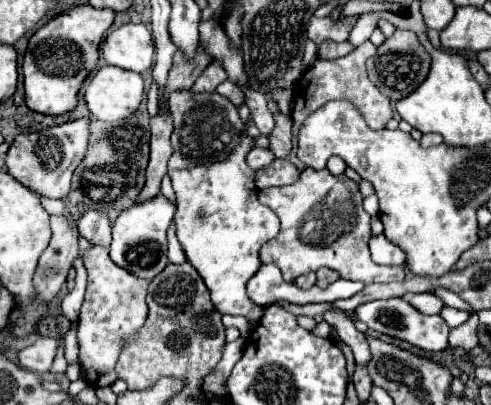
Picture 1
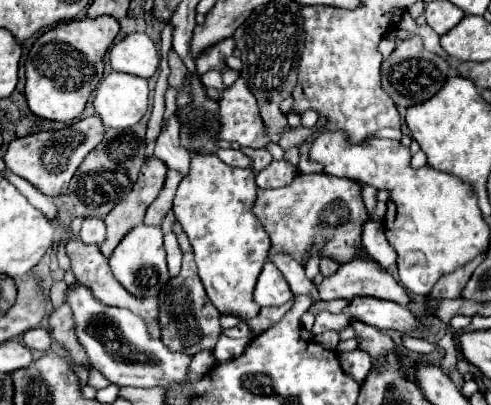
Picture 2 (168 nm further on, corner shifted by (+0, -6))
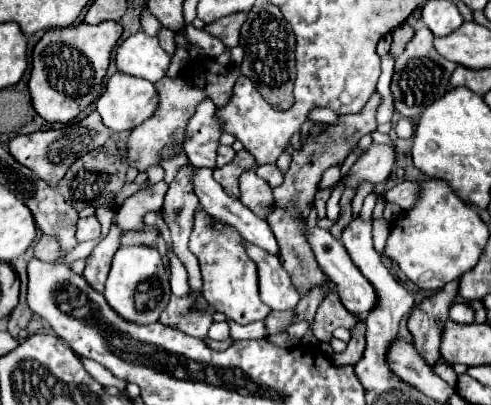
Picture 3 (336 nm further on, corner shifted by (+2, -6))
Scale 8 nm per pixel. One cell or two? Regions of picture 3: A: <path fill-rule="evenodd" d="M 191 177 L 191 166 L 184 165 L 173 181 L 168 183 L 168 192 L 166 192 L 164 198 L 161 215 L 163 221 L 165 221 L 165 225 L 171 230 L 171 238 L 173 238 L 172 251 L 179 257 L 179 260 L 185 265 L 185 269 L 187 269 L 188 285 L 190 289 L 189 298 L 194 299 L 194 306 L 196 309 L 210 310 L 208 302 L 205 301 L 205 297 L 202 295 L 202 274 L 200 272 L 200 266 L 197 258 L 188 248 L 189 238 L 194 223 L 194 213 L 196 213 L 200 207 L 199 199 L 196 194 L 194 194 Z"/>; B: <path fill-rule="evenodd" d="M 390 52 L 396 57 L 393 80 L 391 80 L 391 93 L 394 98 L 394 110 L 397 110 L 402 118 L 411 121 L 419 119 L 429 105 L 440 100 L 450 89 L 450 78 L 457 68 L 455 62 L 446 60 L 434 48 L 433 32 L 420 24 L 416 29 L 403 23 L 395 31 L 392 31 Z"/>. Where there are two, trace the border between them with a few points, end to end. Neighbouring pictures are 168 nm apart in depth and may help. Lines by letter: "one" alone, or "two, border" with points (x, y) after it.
A: one
B: two, border (414, 29), (402, 52), (396, 57)

